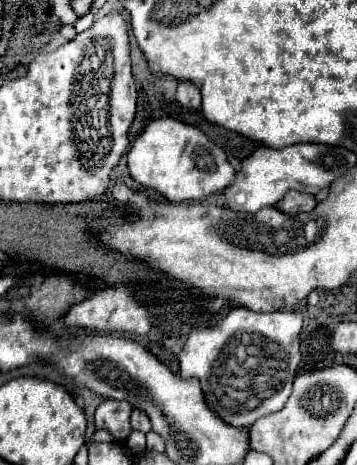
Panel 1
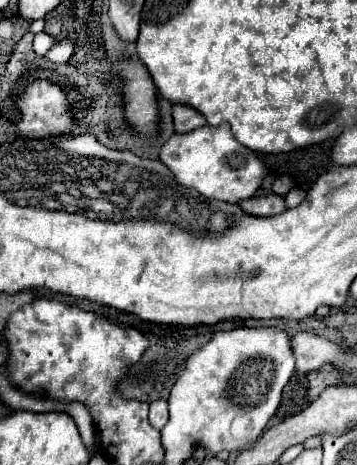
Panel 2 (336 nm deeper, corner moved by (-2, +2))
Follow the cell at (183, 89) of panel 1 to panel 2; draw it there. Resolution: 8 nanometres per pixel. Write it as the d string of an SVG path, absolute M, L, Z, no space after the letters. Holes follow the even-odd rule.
M172 105L172 117L174 117L174 129L176 133L188 133L196 127L206 125L206 119L202 113L198 113L196 109L188 107L188 105Z

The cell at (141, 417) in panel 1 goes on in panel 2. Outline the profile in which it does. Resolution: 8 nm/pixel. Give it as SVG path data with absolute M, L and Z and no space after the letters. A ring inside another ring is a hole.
M152 401L148 419L154 429L162 429L168 423L168 403L166 401Z

